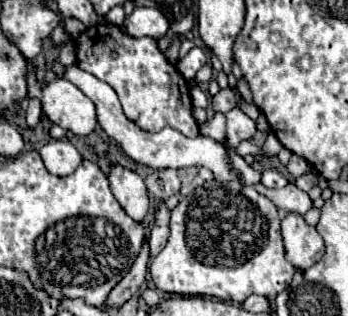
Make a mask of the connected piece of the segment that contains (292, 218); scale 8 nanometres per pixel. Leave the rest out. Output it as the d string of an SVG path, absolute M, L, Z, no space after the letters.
M287 213L281 219L281 233L287 257L297 269L307 269L323 257L323 237L303 219L303 215Z

